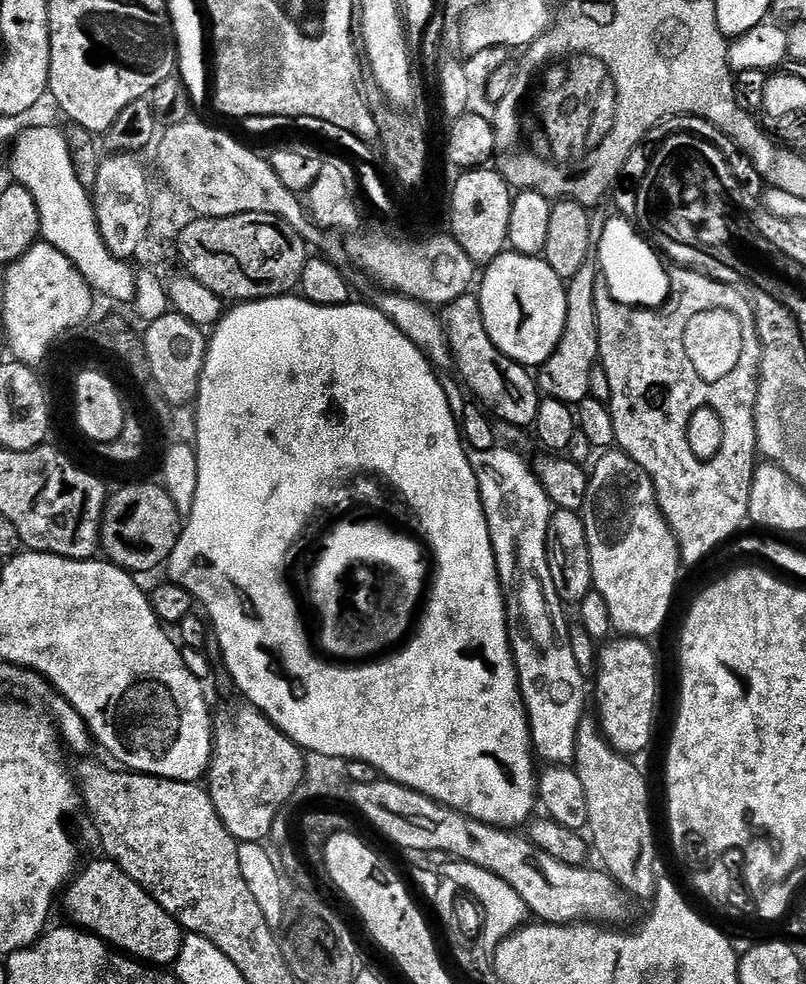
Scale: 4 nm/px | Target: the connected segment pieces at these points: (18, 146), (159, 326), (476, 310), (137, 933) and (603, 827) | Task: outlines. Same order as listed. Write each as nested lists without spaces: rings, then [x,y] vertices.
[[[57,125],[50,127],[34,127],[28,128],[15,137],[14,150],[12,152],[12,160],[10,168],[12,177],[15,183],[23,185],[34,197],[34,202],[37,204],[39,214],[39,224],[41,239],[48,243],[60,253],[65,254],[66,258],[70,259],[72,265],[86,279],[93,291],[96,291],[108,298],[112,298],[124,304],[132,304],[135,300],[137,290],[136,286],[136,270],[131,267],[125,259],[120,259],[113,256],[99,232],[93,197],[89,189],[82,186],[78,180],[77,172],[74,170],[72,149],[69,146],[68,136],[61,133]]]
[[[175,310],[167,311],[144,329],[142,339],[153,370],[153,381],[158,382],[158,389],[172,406],[191,405],[196,399],[196,391],[200,389],[204,359],[208,353],[205,333],[197,324],[182,318]]]
[[[469,294],[443,305],[442,319],[455,371],[460,371],[460,376],[468,383],[469,390],[477,396],[473,397],[496,420],[505,420],[525,429],[535,425],[542,393],[529,369],[514,362],[506,354],[502,354],[498,346],[494,346],[490,334],[486,334],[486,322],[482,318],[479,299]]]
[[[99,858],[93,864],[88,864],[75,873],[74,879],[67,885],[62,896],[64,908],[68,911],[68,916],[75,927],[92,933],[99,940],[127,954],[149,966],[172,966],[175,965],[180,946],[184,943],[185,933],[180,924],[170,913],[159,905],[151,894],[134,883],[112,860]]]
[[[585,714],[582,718],[580,725],[578,726],[578,738],[576,739],[576,759],[574,761],[574,767],[578,778],[582,778],[582,787],[586,789],[586,810],[588,811],[588,832],[590,833],[590,842],[593,848],[593,851],[596,852],[599,858],[602,860],[601,864],[605,871],[618,885],[621,889],[628,893],[638,897],[646,898],[646,900],[653,899],[656,893],[656,885],[658,883],[658,875],[656,876],[656,838],[654,836],[654,826],[652,824],[652,800],[648,797],[648,780],[639,772],[638,769],[632,765],[633,761],[629,757],[625,756],[622,752],[615,752],[614,749],[608,744],[608,740],[604,736],[604,731],[600,729],[600,721],[595,715]]]

